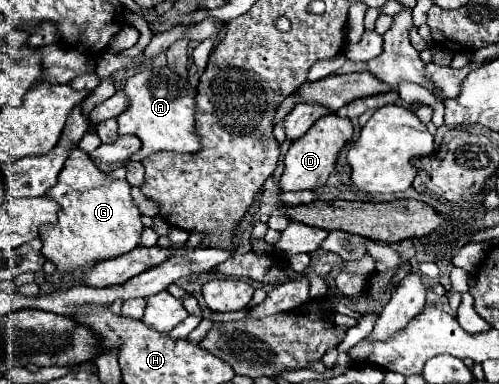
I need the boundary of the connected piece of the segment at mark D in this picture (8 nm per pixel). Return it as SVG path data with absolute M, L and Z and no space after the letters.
M328 113L320 117L304 137L292 141L286 159L284 159L284 173L280 179L282 191L302 191L302 189L316 189L322 187L328 179L328 175L334 169L338 151L346 145L346 141L352 139L352 121L338 117L336 113Z

